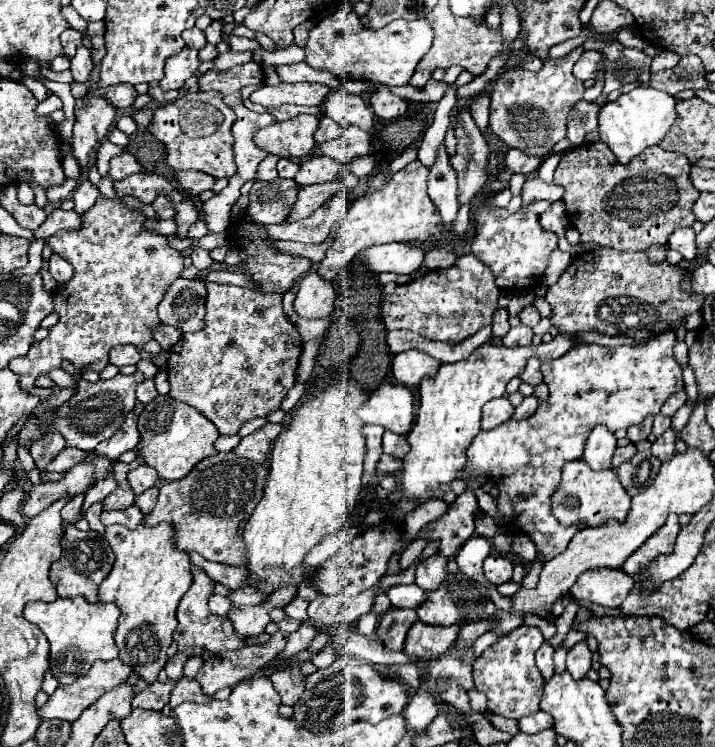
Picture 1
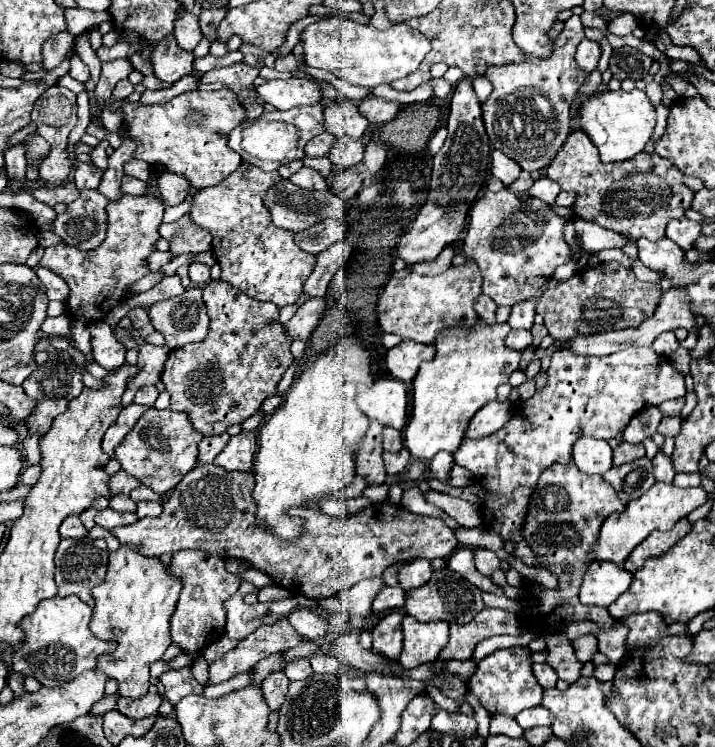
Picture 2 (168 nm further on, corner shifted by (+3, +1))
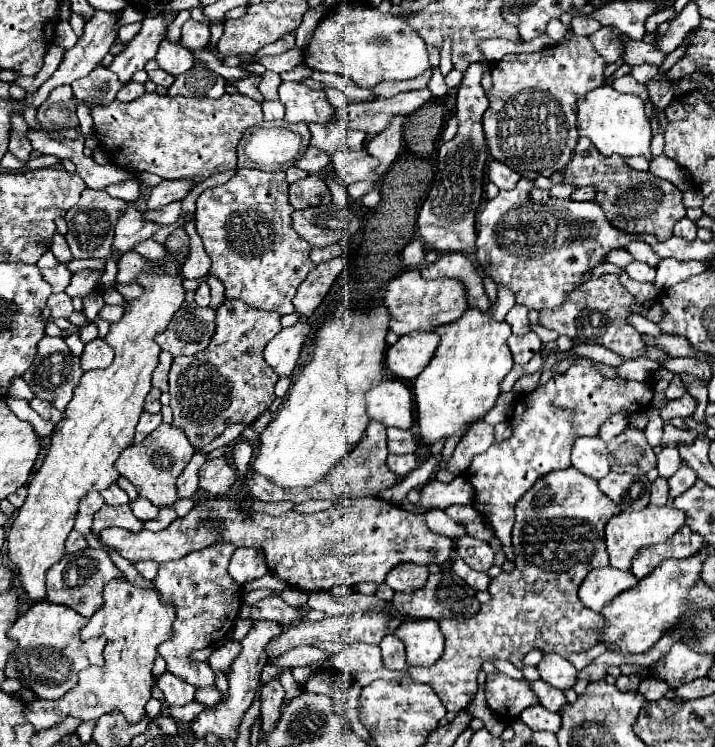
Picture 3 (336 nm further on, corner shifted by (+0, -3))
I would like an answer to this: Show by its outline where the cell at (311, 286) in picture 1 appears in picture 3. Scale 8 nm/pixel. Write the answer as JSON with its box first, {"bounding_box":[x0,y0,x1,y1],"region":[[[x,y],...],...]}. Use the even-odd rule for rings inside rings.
{"bounding_box":[263,323,311,377],"region":[[[295,323],[291,327],[285,327],[279,331],[279,335],[275,335],[263,355],[269,367],[273,367],[273,371],[279,377],[293,377],[293,369],[297,365],[301,347],[307,339],[307,335],[311,333],[311,325],[307,323]]]}

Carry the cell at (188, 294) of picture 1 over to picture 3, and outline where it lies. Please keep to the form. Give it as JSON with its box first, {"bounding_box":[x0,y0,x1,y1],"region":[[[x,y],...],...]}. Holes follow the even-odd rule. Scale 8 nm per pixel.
{"bounding_box":[155,305,215,357],"region":[[[183,305],[171,319],[171,325],[155,341],[173,357],[195,355],[211,343],[215,333],[215,311],[211,307],[199,309],[195,305]]]}

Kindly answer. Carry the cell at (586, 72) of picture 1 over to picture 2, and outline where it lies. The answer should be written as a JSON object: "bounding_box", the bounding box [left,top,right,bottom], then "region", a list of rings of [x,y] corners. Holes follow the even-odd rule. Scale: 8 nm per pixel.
{"bounding_box":[576,39,600,73],"region":[[[582,39],[582,43],[578,45],[578,51],[576,51],[578,67],[584,73],[592,73],[596,69],[596,65],[598,65],[598,59],[600,59],[600,45],[594,43],[594,41]]]}

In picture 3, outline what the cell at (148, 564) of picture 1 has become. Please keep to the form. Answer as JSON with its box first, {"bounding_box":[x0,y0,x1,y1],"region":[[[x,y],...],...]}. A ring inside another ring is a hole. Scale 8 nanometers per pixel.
{"bounding_box":[27,581,175,731],"region":[[[111,581],[103,591],[105,605],[87,621],[81,629],[81,637],[105,637],[105,667],[87,667],[79,673],[79,685],[65,697],[55,701],[35,699],[27,707],[27,721],[35,731],[49,729],[61,723],[63,717],[75,717],[79,721],[97,721],[101,715],[119,711],[127,723],[137,723],[145,717],[145,705],[151,699],[151,687],[155,683],[151,675],[153,661],[157,657],[157,645],[171,637],[171,623],[175,611],[171,605],[163,605],[155,589],[139,589],[129,581]]]}

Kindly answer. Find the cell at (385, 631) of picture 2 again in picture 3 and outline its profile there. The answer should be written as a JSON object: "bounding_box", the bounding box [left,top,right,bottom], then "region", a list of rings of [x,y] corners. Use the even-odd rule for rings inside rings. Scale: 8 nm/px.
{"bounding_box":[379,633,407,671],"region":[[[389,633],[379,647],[381,647],[381,657],[383,657],[383,667],[387,667],[391,671],[405,671],[407,669],[403,641],[399,641],[393,633]]]}

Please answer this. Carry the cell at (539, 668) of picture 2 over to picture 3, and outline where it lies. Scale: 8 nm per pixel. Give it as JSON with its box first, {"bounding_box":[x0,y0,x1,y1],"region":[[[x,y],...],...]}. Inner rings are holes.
{"bounding_box":[531,679,567,713],"region":[[[539,679],[539,681],[533,681],[533,683],[531,683],[531,689],[537,693],[539,703],[541,703],[543,707],[547,707],[549,711],[557,711],[557,713],[561,713],[563,705],[567,703],[563,691],[559,691],[559,689],[547,685],[547,683],[541,681],[541,679]]]}

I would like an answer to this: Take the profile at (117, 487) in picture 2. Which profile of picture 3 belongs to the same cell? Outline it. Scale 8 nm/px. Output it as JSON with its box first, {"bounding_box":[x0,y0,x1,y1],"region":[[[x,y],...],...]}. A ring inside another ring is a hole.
{"bounding_box":[101,483,129,505],"region":[[[117,483],[111,485],[109,489],[105,489],[105,491],[101,493],[101,497],[103,497],[103,501],[105,501],[107,505],[125,505],[125,503],[129,501],[127,493],[125,493]]]}

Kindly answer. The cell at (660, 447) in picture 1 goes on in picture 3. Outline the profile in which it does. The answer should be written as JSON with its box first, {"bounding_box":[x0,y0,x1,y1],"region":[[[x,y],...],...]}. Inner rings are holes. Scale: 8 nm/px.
{"bounding_box":[649,477,669,505],"region":[[[659,477],[653,487],[651,487],[651,497],[649,497],[649,503],[651,505],[665,505],[669,501],[669,491],[667,491],[667,479]]]}

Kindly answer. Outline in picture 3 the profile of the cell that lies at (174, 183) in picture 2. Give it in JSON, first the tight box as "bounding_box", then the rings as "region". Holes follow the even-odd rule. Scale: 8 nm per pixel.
{"bounding_box":[143,201,181,225],"region":[[[175,201],[175,203],[169,203],[165,207],[159,207],[159,209],[151,209],[151,211],[145,211],[143,217],[151,223],[157,223],[157,225],[171,225],[177,221],[181,213],[181,203]]]}

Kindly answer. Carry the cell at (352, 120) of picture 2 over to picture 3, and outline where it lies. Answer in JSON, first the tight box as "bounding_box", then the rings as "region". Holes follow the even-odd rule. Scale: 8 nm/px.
{"bounding_box":[309,121,347,157],"region":[[[335,121],[327,123],[327,125],[319,125],[319,123],[309,123],[311,129],[311,147],[327,153],[329,157],[341,147],[345,145],[347,139],[347,127],[337,125]]]}

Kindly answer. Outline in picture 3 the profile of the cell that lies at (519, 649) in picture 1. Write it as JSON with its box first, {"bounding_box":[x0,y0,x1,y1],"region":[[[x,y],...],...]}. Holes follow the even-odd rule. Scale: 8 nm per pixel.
{"bounding_box":[485,673,539,719],"region":[[[503,673],[487,675],[485,693],[489,709],[503,719],[517,719],[523,709],[539,703],[537,695],[531,691],[529,681],[525,679],[517,681]]]}

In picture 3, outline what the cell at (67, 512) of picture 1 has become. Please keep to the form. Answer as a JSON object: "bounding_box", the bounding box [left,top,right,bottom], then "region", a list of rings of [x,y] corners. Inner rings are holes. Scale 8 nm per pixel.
{"bounding_box":[65,531,87,555],"region":[[[71,531],[67,541],[65,541],[65,555],[71,555],[73,551],[81,551],[85,547],[87,547],[87,543],[85,543],[83,535],[79,535],[77,531]]]}

